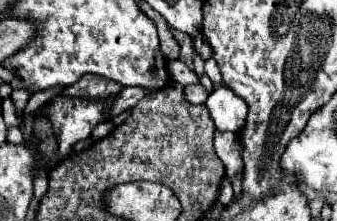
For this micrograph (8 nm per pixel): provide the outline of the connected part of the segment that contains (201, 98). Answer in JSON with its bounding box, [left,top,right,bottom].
[185,83,207,105]

